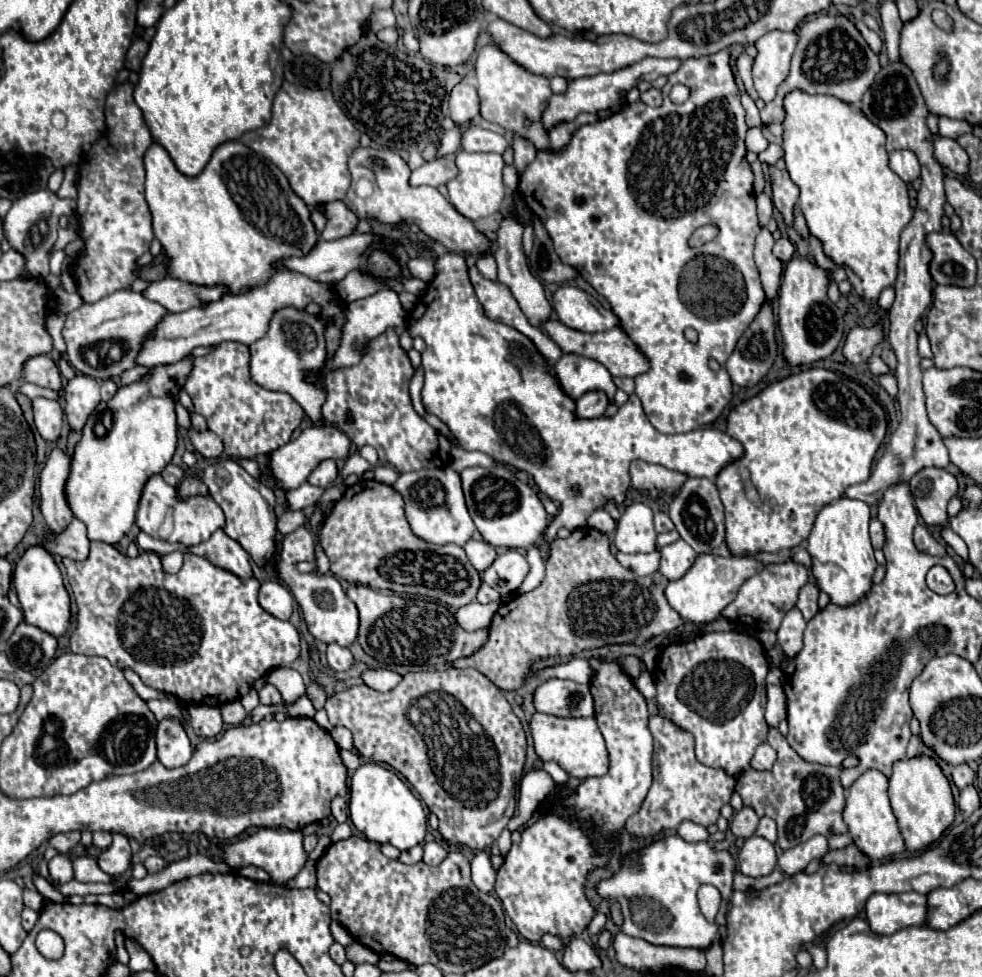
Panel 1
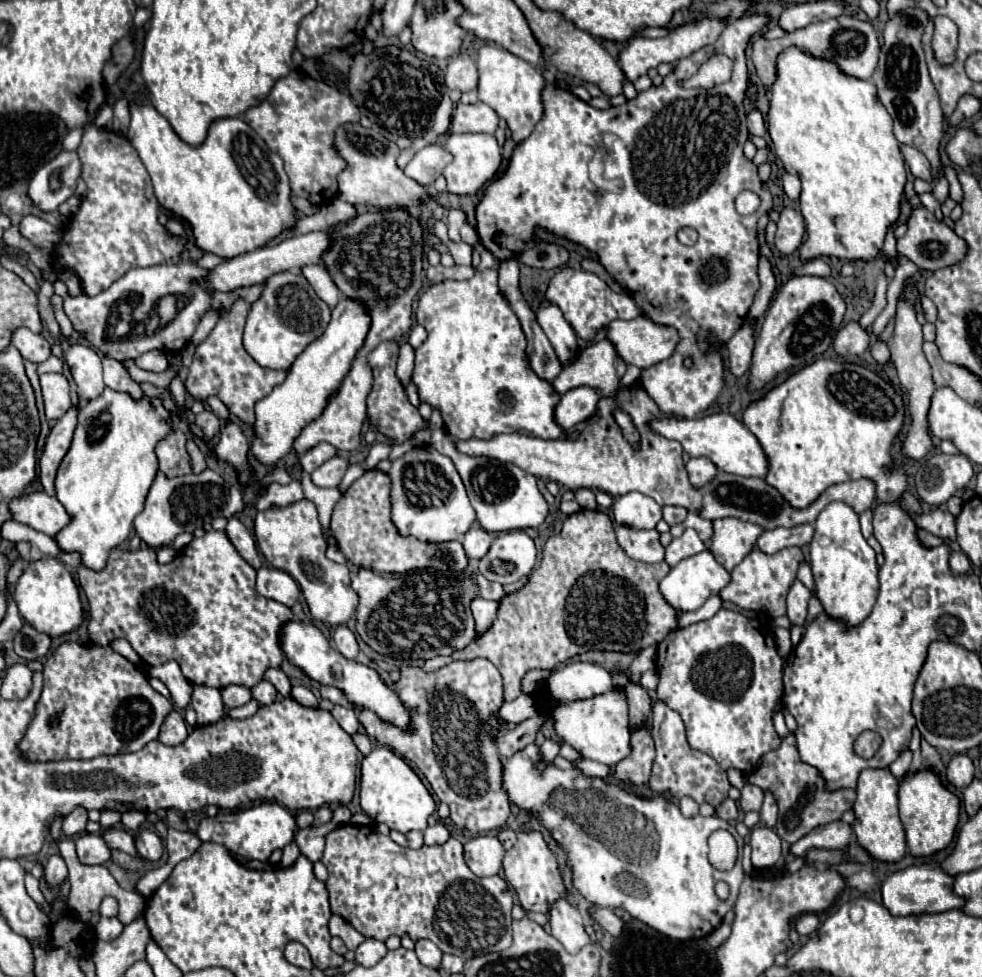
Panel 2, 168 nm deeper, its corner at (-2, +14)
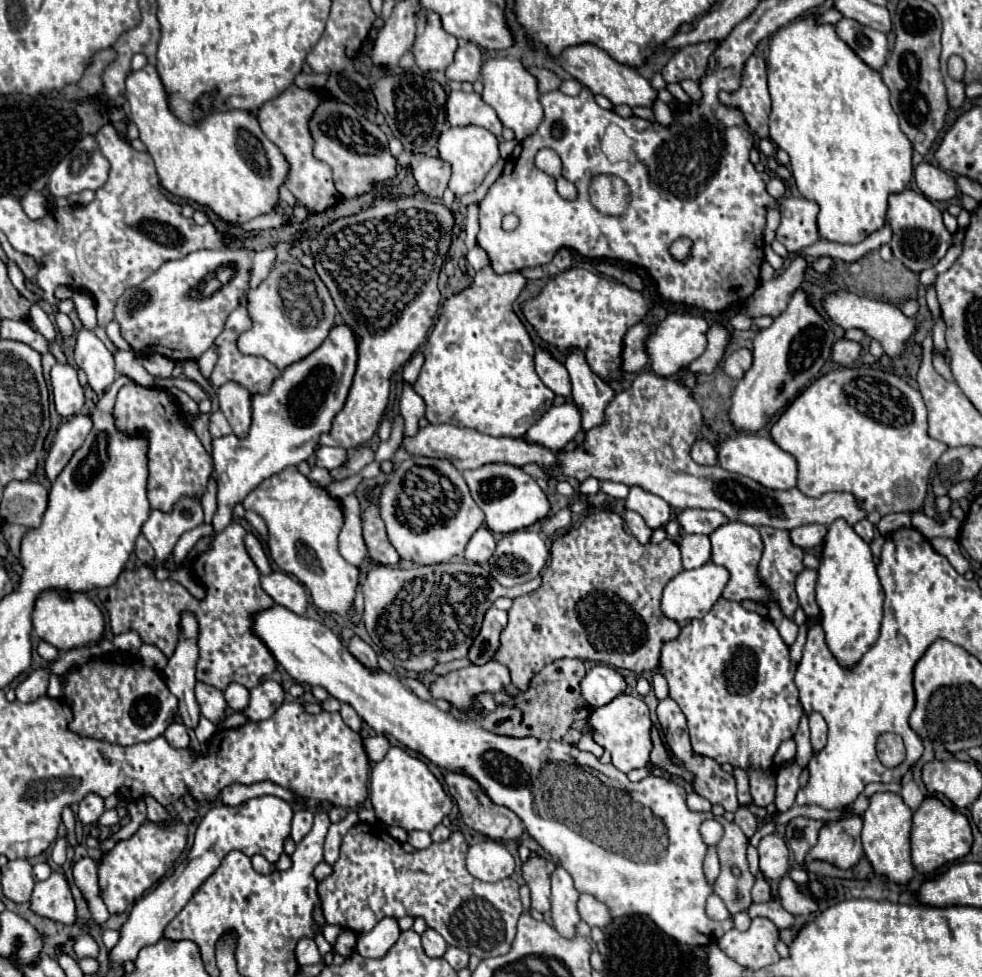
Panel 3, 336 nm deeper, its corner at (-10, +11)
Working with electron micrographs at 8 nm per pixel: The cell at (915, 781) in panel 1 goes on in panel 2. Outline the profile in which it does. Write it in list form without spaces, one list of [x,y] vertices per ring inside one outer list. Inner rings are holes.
[[[923,768],[919,772],[907,774],[899,782],[899,814],[903,828],[907,832],[907,846],[913,856],[931,856],[937,850],[949,846],[955,836],[959,820],[959,798],[947,790],[935,770]]]

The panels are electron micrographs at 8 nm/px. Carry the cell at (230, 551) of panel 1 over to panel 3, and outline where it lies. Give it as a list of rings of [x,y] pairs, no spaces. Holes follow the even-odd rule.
[[[247,533],[247,537],[245,537],[245,547],[247,547],[249,557],[251,557],[253,563],[257,565],[257,569],[261,571],[261,575],[271,573],[271,565],[269,565],[269,559],[267,559],[267,555],[265,555],[265,549],[263,549],[261,541],[259,541],[253,533]]]

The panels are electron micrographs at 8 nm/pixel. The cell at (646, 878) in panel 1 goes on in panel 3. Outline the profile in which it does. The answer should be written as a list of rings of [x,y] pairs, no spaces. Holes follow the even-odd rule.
[[[273,605],[269,609],[257,611],[253,615],[251,631],[259,637],[275,661],[299,683],[321,685],[339,699],[341,703],[349,703],[359,717],[377,733],[389,733],[405,747],[425,755],[429,761],[439,765],[451,773],[465,773],[473,777],[489,795],[495,805],[509,807],[525,825],[527,833],[549,853],[551,857],[559,857],[559,863],[571,873],[575,881],[575,889],[583,893],[591,893],[595,899],[605,903],[611,911],[611,917],[625,917],[631,913],[647,915],[663,933],[687,945],[707,945],[711,941],[719,941],[723,933],[733,927],[733,919],[727,921],[711,921],[705,915],[705,901],[711,893],[719,895],[727,905],[729,913],[735,915],[751,905],[751,887],[755,877],[749,873],[745,849],[749,839],[743,835],[737,823],[725,821],[725,817],[715,817],[725,833],[717,845],[721,873],[715,883],[707,883],[703,875],[703,859],[707,855],[707,845],[701,839],[699,827],[705,819],[713,819],[713,813],[697,813],[691,811],[685,803],[685,789],[671,779],[665,777],[647,777],[643,781],[629,781],[625,773],[615,769],[611,763],[603,765],[593,753],[581,751],[575,743],[563,741],[541,741],[537,737],[507,737],[497,735],[481,727],[475,719],[461,719],[453,713],[445,713],[437,709],[433,703],[419,699],[409,687],[405,687],[397,677],[379,671],[367,673],[355,657],[347,651],[341,639],[309,617],[299,617],[281,605]],[[737,865],[741,875],[735,877],[731,867]]]

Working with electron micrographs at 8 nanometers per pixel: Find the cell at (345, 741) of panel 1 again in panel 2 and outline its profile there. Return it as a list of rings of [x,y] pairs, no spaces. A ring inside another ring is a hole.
[[[335,706],[331,714],[333,714],[333,718],[339,722],[339,726],[341,726],[347,734],[353,736],[353,734],[357,732],[359,722],[357,722],[357,716],[355,716],[353,710],[347,710],[347,708],[343,708],[343,706]]]

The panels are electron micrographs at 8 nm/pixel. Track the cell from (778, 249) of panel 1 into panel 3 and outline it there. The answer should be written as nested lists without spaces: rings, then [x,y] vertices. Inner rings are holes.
[[[785,197],[779,203],[781,223],[777,227],[777,241],[781,241],[789,253],[799,253],[803,247],[819,241],[817,213],[819,205],[805,197]]]

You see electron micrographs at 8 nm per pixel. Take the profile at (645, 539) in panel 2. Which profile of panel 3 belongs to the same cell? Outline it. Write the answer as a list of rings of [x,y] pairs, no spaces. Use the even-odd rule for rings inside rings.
[[[625,511],[625,523],[627,523],[627,527],[629,527],[629,531],[635,535],[635,539],[639,541],[639,543],[649,543],[649,537],[651,537],[651,529],[645,525],[645,521],[643,521],[643,517],[639,515],[639,513],[635,513],[635,511]]]

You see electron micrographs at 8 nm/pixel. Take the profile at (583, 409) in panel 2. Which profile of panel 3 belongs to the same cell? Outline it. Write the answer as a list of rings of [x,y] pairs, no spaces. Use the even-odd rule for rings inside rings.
[[[563,403],[559,407],[551,407],[521,439],[549,451],[559,451],[579,431],[579,409],[575,409],[575,403]]]

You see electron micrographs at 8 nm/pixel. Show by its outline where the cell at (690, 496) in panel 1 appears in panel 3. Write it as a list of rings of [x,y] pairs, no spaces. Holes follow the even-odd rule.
[[[697,439],[691,447],[691,457],[701,463],[701,465],[715,465],[717,463],[717,453],[715,453],[715,447],[705,441],[705,439]]]

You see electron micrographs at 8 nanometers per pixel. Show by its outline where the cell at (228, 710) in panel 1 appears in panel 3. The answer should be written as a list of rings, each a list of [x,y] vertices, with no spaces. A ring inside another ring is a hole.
[[[231,683],[225,689],[225,701],[233,711],[243,711],[249,705],[249,689],[239,683]]]

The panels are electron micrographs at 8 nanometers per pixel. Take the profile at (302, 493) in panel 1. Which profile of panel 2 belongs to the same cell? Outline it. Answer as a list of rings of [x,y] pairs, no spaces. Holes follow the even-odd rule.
[[[335,456],[331,460],[327,460],[323,466],[319,466],[313,474],[311,474],[311,480],[315,486],[321,486],[321,488],[329,488],[329,486],[339,486],[345,470],[347,470],[349,462]]]

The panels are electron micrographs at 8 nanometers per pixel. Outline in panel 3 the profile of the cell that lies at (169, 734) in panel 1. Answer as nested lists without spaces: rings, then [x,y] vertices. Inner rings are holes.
[[[171,723],[165,731],[165,739],[169,741],[169,745],[173,747],[187,747],[189,745],[189,731],[185,729],[183,723]]]

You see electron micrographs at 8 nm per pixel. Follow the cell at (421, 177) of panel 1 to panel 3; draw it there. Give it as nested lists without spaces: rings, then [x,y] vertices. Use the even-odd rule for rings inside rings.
[[[419,155],[413,161],[413,177],[423,195],[431,199],[441,199],[451,177],[451,167],[445,161],[439,161],[439,157]]]

